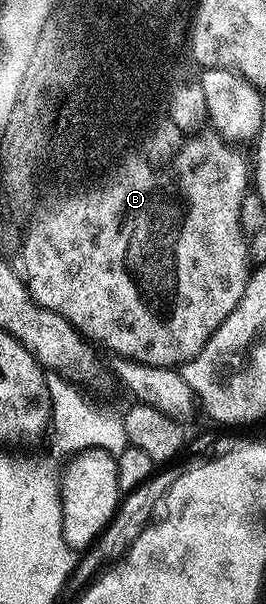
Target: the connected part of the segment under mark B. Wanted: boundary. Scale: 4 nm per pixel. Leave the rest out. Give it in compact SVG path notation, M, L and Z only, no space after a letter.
M192 135L185 143L185 153L180 153L163 167L141 164L137 173L124 173L113 181L105 183L101 189L92 189L89 193L76 193L68 197L57 209L49 208L24 234L23 248L18 257L24 260L23 276L26 278L28 293L39 303L41 309L49 309L62 315L93 346L101 350L109 349L116 357L126 357L130 361L146 363L155 369L182 367L190 359L194 359L206 347L210 335L218 331L218 327L238 307L242 295L246 291L246 283L250 276L250 258L248 256L249 238L240 222L240 208L244 194L250 189L250 161L239 153L219 135L202 137Z

